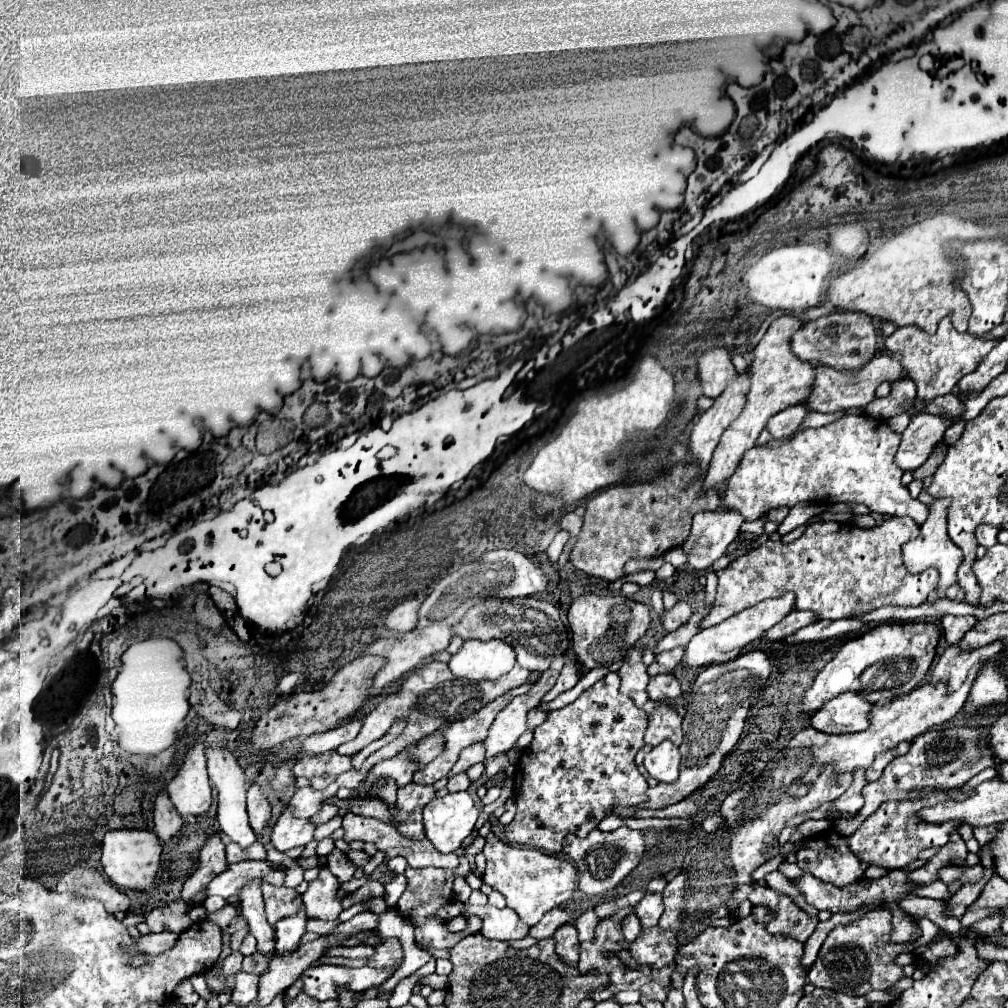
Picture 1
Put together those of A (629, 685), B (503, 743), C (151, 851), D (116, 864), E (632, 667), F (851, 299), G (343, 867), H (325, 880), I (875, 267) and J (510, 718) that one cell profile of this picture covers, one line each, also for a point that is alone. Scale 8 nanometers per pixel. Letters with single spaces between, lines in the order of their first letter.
A E
B J
C D
F I
G
H

